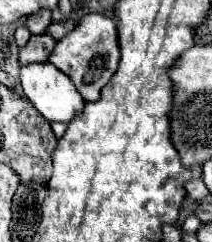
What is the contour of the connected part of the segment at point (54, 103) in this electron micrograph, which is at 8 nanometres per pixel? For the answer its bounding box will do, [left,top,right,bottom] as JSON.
[21,62,85,124]

